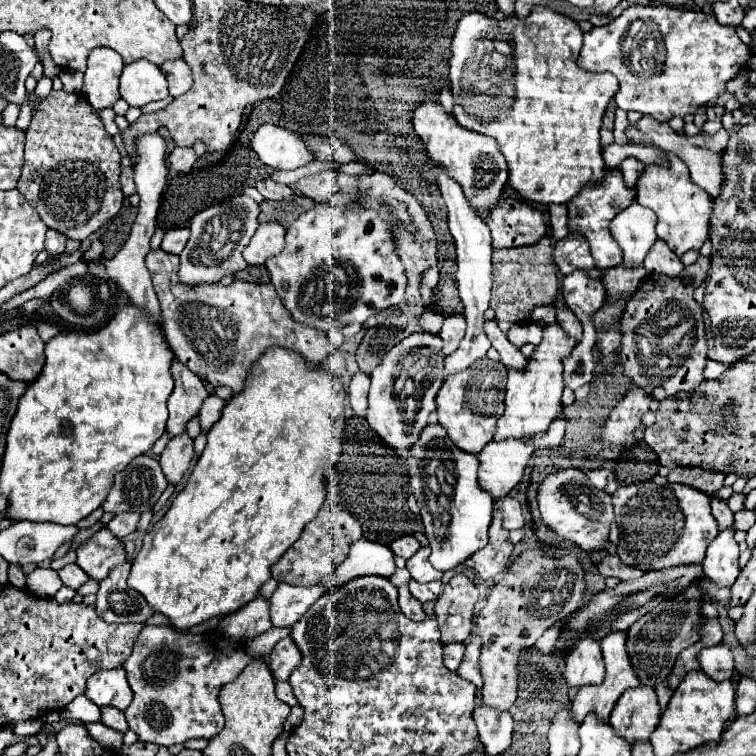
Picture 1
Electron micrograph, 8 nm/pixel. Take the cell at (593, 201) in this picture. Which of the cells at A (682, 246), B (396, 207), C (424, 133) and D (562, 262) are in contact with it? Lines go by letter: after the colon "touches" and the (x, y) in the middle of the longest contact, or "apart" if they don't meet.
A: touches (636, 192)
B: apart
C: apart
D: touches (588, 245)

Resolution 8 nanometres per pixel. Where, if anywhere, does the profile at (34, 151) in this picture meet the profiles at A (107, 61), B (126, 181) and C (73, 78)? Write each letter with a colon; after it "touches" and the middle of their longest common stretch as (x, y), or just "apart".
A: touches (89, 102)
B: touches (120, 184)
C: touches (70, 92)

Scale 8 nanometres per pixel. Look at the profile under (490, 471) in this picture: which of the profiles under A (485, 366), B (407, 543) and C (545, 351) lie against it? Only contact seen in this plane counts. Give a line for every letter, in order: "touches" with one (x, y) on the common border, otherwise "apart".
A: touches (484, 446)
B: apart
C: touches (529, 436)

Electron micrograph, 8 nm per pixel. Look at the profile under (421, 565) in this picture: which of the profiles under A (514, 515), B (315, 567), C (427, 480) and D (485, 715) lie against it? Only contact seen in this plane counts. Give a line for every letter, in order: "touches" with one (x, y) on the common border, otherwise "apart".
A: apart
B: apart
C: touches (431, 563)
D: apart

